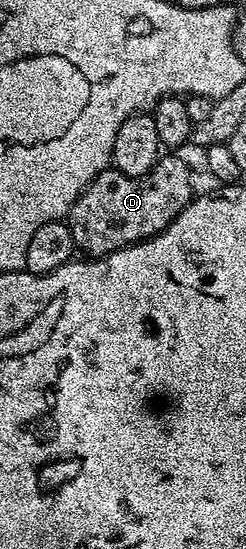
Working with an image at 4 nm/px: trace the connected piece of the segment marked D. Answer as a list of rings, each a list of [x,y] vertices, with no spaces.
[[[161,154],[154,169],[150,169],[150,173],[146,173],[142,177],[126,177],[126,173],[115,169],[98,173],[98,177],[94,177],[94,181],[90,181],[90,185],[81,193],[78,201],[74,201],[71,211],[66,216],[68,228],[76,242],[77,252],[85,251],[83,253],[85,256],[101,259],[102,256],[114,253],[118,249],[126,249],[130,245],[162,234],[178,217],[178,213],[182,213],[182,209],[186,209],[186,205],[194,198],[192,171],[188,168],[187,161],[179,159],[176,155],[179,154]]]

